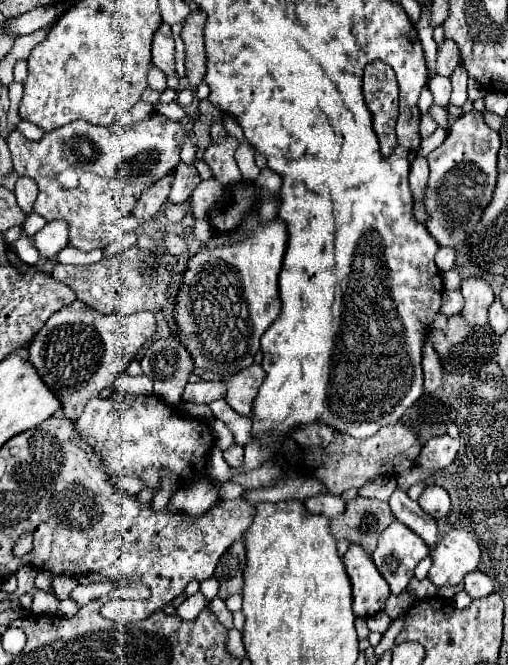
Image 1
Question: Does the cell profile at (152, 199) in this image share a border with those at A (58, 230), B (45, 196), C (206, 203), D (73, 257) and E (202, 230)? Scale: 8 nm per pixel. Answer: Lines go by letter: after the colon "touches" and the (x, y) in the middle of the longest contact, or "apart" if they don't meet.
A: apart
B: touches (149, 186)
C: apart
D: apart
E: apart

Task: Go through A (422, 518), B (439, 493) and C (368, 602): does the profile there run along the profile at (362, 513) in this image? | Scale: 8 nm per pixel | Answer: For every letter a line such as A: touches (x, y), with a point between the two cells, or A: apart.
A: touches (391, 510)
B: apart
C: touches (361, 546)

